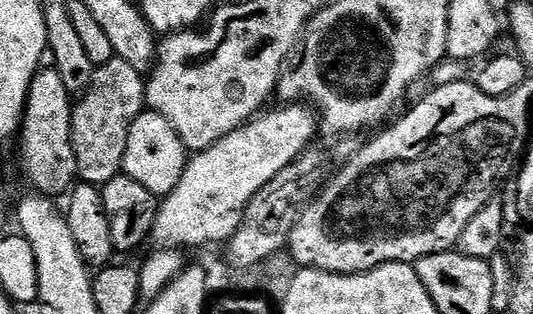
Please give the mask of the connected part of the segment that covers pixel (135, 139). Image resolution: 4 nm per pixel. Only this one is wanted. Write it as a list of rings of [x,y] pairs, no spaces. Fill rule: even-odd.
[[[155,111],[138,114],[130,127],[129,139],[126,142],[126,153],[122,173],[130,179],[138,179],[146,191],[150,191],[158,199],[163,199],[178,187],[178,179],[182,179],[184,169],[188,166],[190,151],[182,143],[178,131]]]

